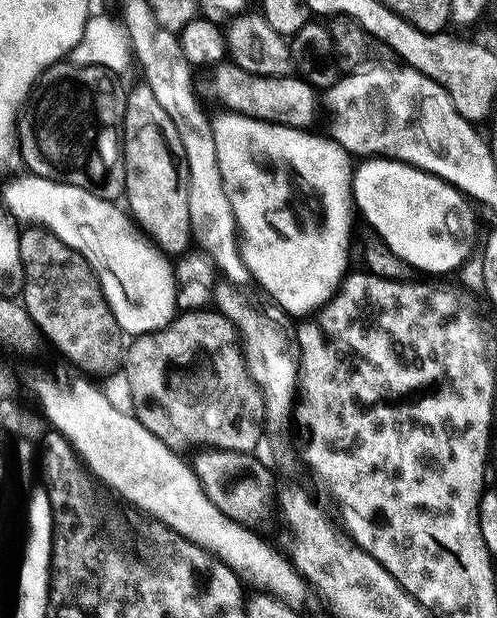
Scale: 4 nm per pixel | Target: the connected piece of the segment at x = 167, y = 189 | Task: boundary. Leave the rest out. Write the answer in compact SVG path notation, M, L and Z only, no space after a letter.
M143 81L128 88L123 108L123 159L125 155L125 199L136 226L168 256L184 254L191 243L189 227L189 170L175 121L167 117L155 93Z

